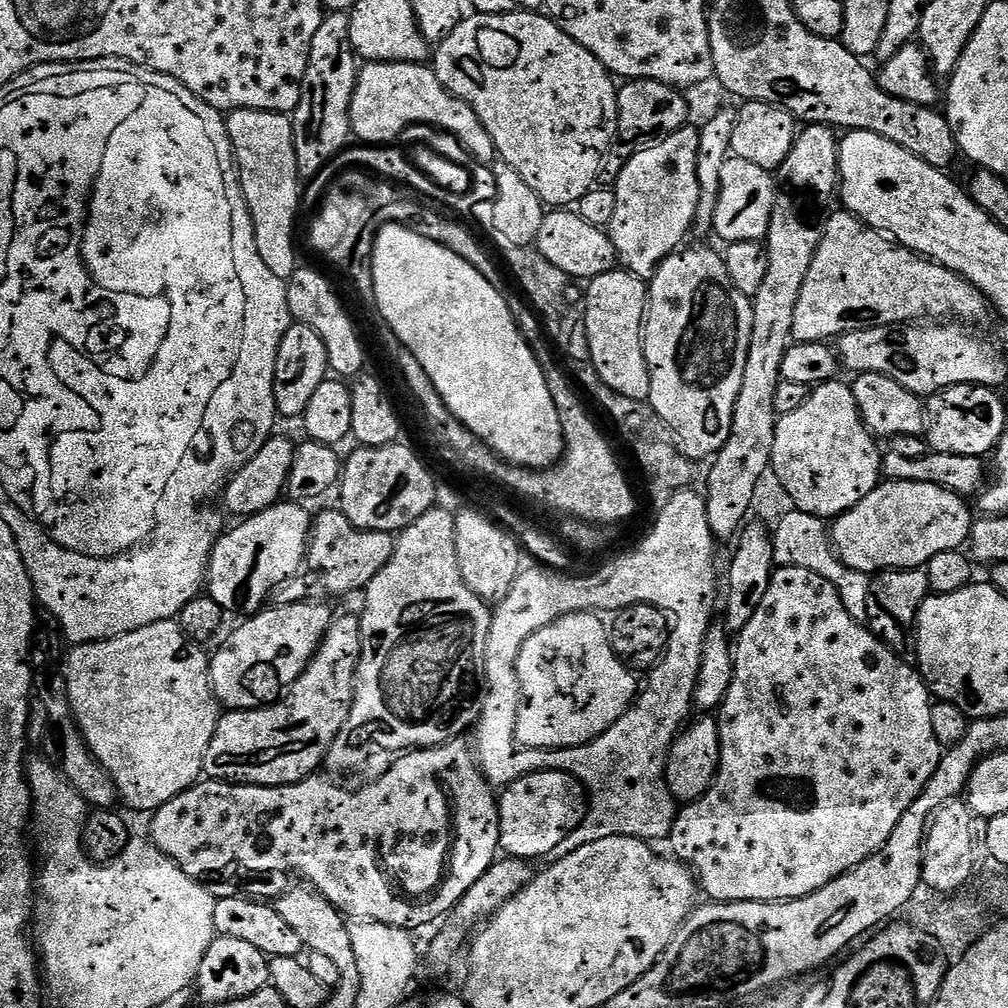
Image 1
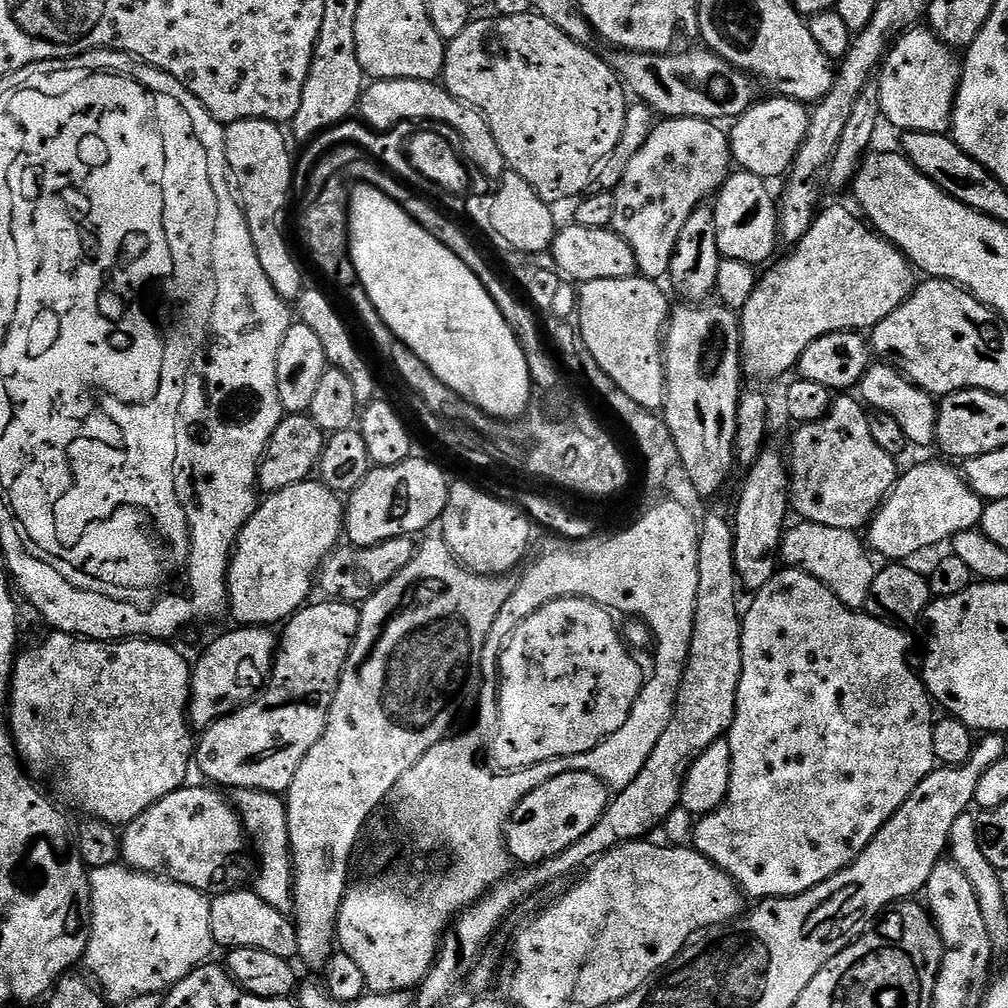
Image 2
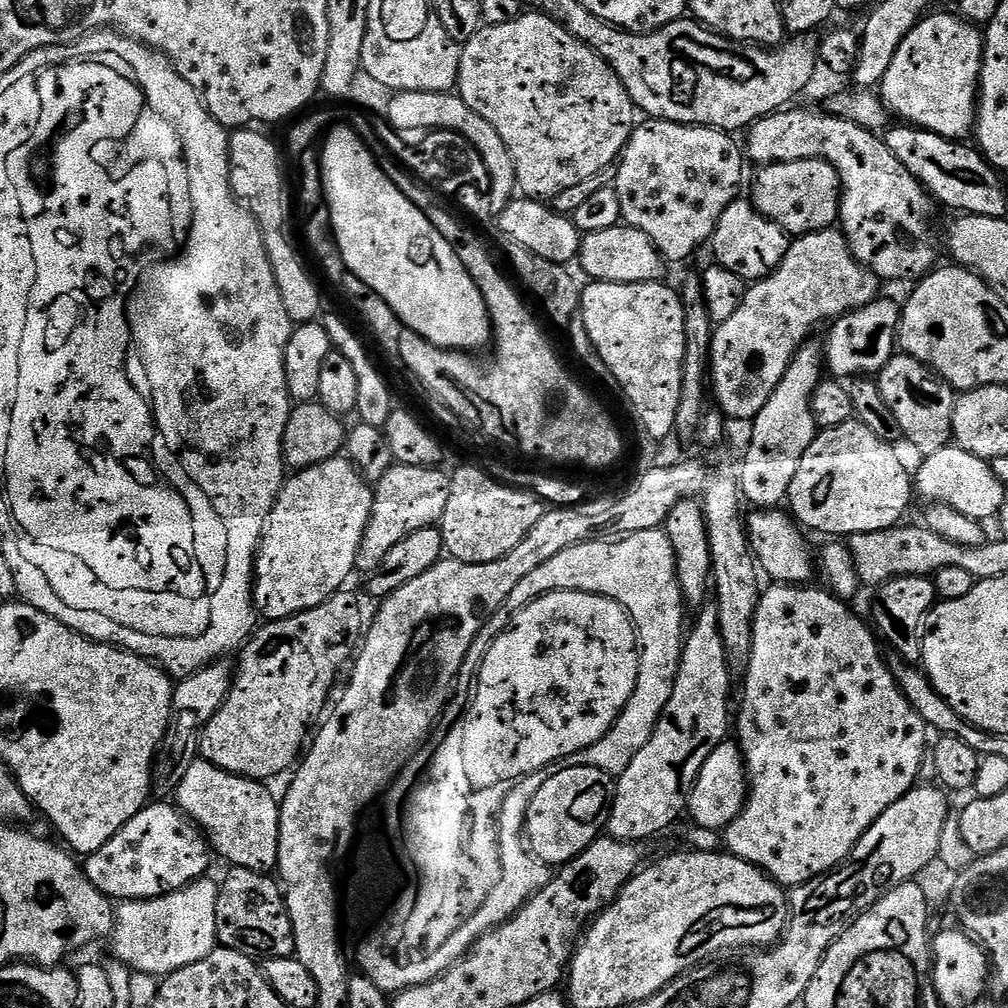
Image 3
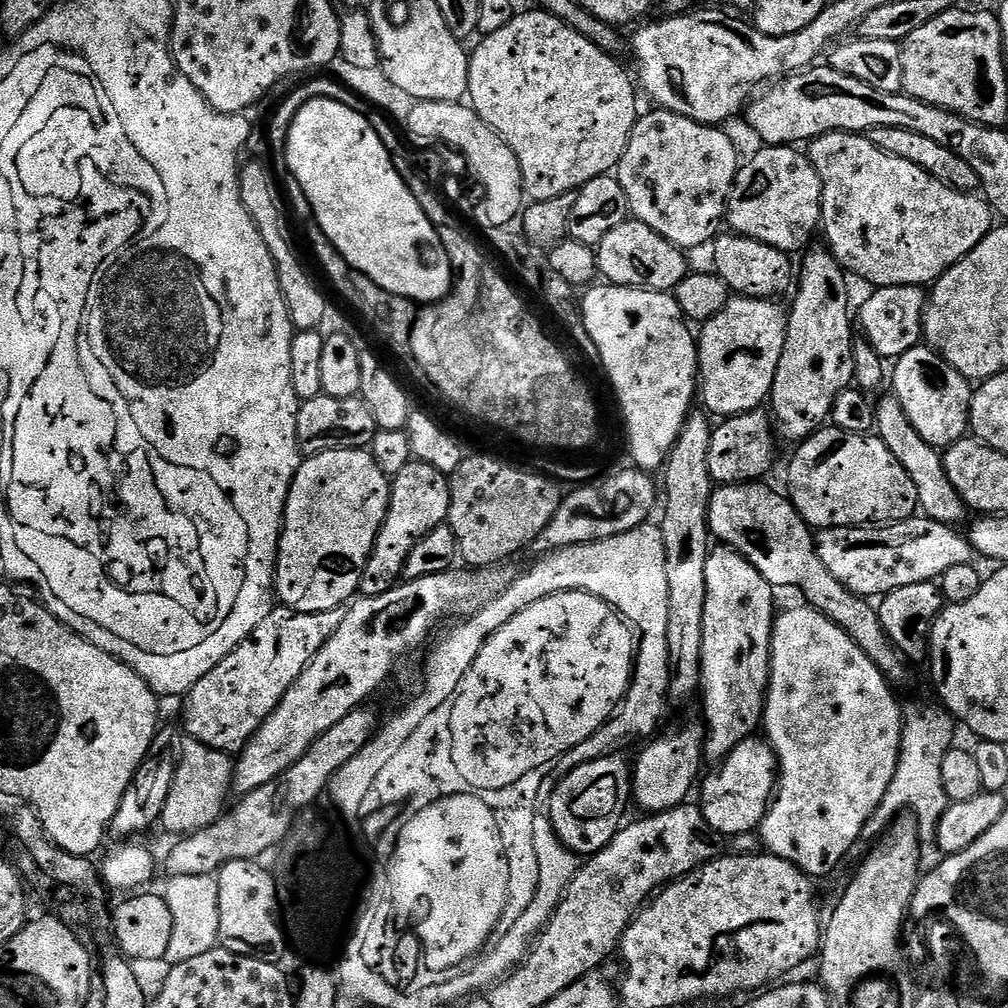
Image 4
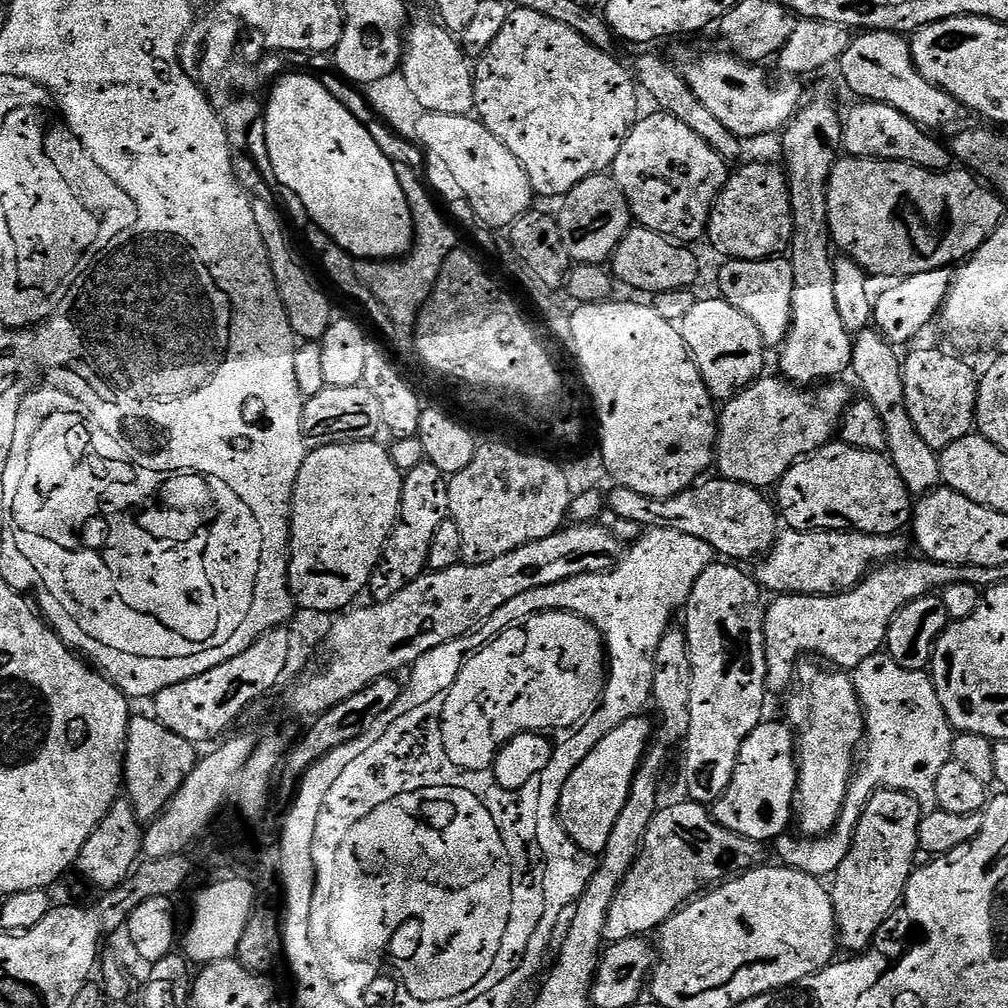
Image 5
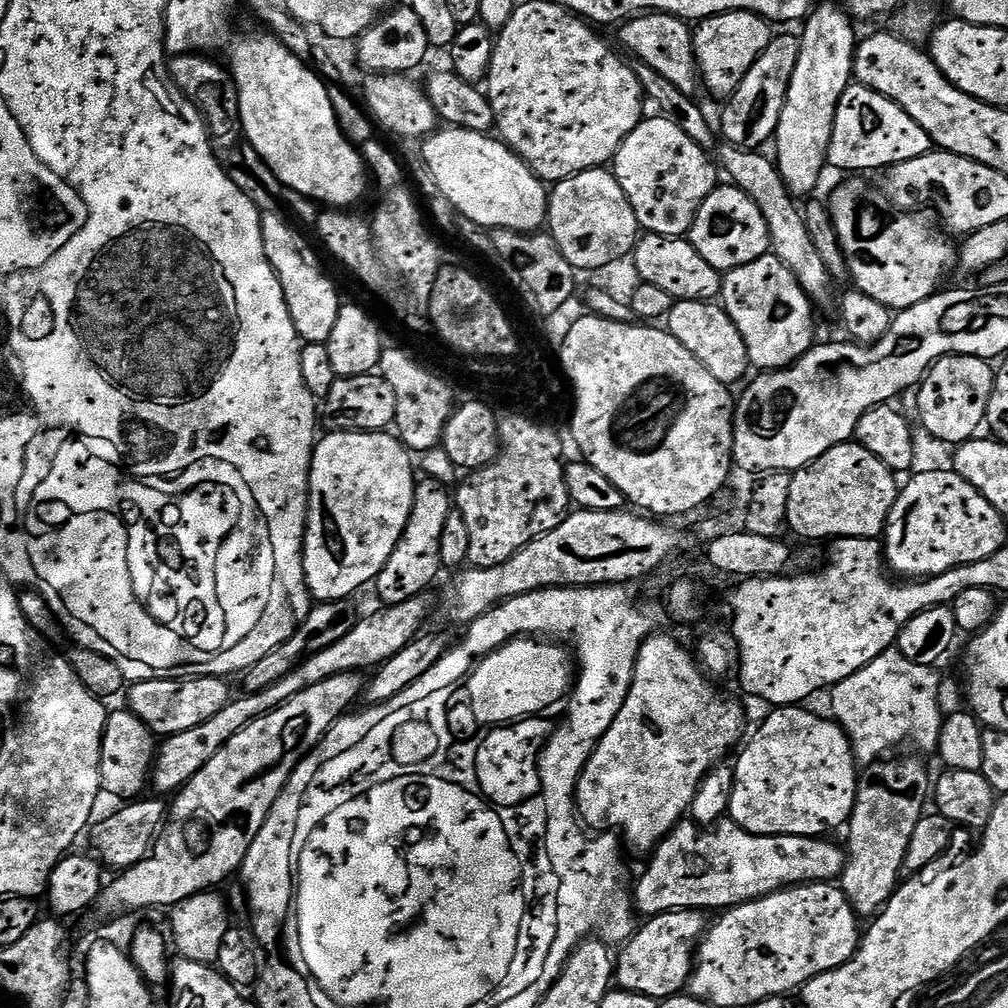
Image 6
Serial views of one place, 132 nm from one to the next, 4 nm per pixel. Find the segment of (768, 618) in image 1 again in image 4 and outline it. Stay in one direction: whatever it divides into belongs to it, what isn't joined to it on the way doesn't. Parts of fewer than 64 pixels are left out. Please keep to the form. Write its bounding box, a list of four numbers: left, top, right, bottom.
[758,606,904,878]

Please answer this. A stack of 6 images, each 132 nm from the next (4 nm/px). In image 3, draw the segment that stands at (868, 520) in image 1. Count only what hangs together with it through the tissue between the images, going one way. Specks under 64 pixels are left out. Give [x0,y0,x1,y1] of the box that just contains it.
[914,446,1006,522]

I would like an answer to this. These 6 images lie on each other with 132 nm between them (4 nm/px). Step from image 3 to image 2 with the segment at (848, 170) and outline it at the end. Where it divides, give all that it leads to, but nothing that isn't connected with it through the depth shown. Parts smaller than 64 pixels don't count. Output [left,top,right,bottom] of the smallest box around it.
[730,94,809,181]

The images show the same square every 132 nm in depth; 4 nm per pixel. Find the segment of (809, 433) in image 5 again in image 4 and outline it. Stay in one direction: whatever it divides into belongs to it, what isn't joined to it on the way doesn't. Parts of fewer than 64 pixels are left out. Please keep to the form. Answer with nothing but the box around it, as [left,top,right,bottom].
[708,411,777,485]

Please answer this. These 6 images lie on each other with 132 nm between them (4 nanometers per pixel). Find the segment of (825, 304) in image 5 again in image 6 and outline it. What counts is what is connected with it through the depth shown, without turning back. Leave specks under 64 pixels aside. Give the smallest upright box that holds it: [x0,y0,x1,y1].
[774,3,857,198]

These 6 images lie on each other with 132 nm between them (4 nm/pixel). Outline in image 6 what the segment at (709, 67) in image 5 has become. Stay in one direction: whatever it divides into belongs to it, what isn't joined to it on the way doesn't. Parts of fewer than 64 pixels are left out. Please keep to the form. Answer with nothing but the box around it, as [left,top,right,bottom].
[619,12,698,97]

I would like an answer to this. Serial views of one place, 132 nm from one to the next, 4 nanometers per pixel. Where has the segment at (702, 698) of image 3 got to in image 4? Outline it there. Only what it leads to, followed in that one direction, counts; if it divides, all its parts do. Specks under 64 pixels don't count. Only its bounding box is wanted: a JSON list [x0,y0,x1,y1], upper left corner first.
[630,723,704,814]

